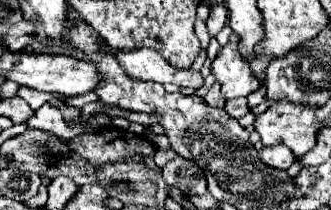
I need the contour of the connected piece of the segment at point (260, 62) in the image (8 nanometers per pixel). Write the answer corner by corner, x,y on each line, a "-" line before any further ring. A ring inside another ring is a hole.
255,55
255,59
249,61
253,73
255,73
261,81
265,79
265,69
267,69
267,63
269,63
269,61
271,61
271,57
259,57
259,55

